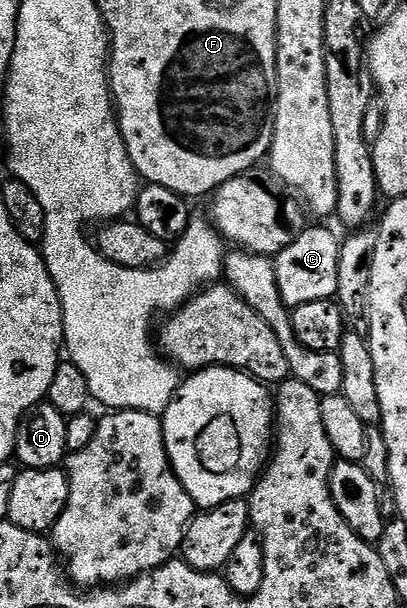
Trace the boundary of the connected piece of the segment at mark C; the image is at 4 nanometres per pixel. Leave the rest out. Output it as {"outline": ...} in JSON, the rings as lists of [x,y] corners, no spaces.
{"outline":[[[306,227],[295,239],[295,243],[291,243],[291,247],[276,254],[275,268],[279,279],[279,295],[283,295],[283,303],[296,307],[303,303],[336,298],[339,287],[340,250],[341,241],[331,230]]]}

